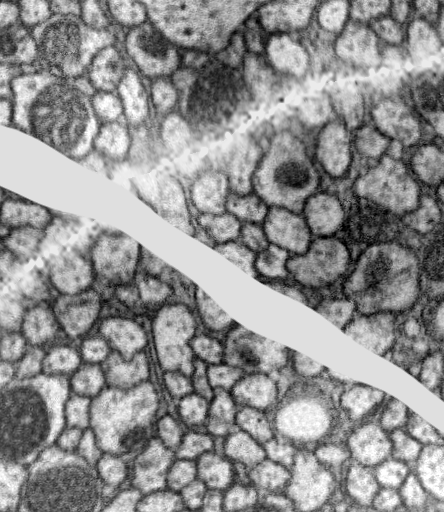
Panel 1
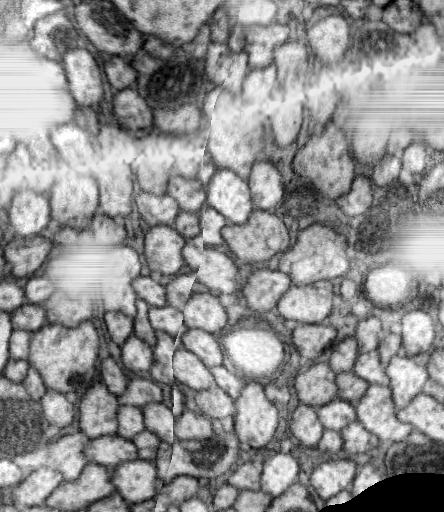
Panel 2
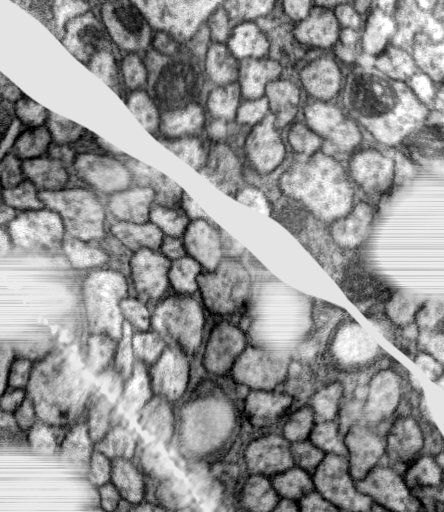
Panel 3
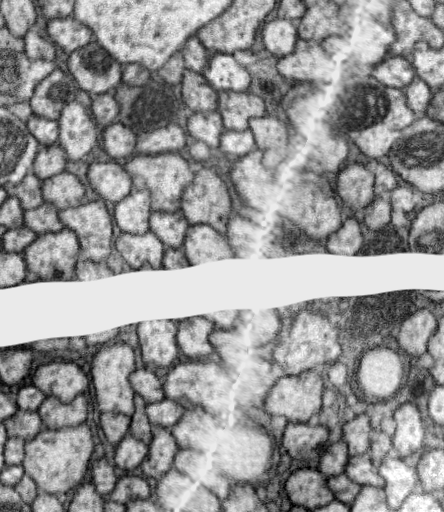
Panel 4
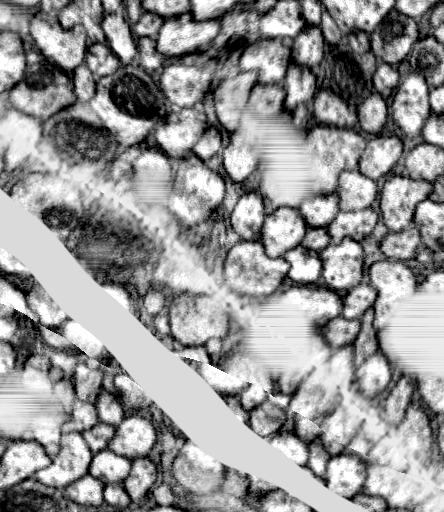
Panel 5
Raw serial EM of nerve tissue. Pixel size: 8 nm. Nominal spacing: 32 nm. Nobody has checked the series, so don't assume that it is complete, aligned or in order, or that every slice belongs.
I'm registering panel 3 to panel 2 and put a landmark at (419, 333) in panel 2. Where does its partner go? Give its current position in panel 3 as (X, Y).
(386, 396)

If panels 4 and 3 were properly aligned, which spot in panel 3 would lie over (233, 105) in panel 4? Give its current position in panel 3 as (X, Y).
(252, 72)

